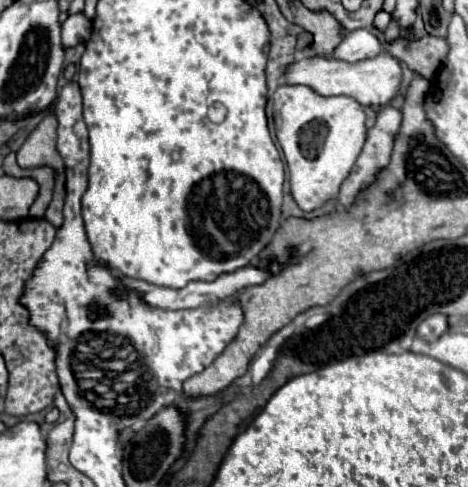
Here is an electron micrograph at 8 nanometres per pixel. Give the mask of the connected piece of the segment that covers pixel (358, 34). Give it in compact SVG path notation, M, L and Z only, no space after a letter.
M361 28L361 30L347 34L347 38L335 48L335 56L345 62L359 62L359 60L375 58L381 50L383 46L377 40L377 36Z

